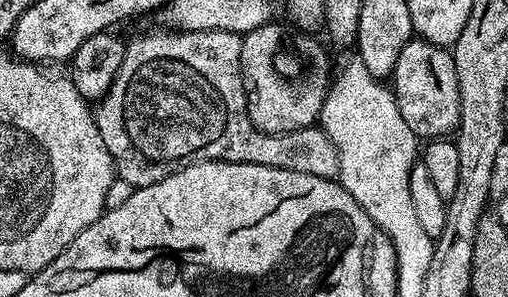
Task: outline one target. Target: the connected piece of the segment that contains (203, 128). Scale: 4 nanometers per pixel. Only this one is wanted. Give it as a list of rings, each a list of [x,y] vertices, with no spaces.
[[[177,30],[163,31],[163,36],[160,33],[154,32],[151,36],[138,36],[133,41],[132,39],[126,45],[126,53],[124,54],[124,62],[120,66],[120,70],[116,74],[116,78],[112,82],[112,86],[108,90],[108,94],[97,101],[96,111],[94,112],[94,121],[100,130],[100,138],[104,138],[104,146],[108,146],[108,154],[112,154],[114,159],[114,171],[117,179],[128,182],[132,187],[143,188],[144,186],[152,186],[152,182],[160,182],[160,178],[168,178],[168,174],[180,171],[181,168],[187,168],[190,164],[198,164],[202,160],[227,160],[233,164],[259,164],[260,166],[272,166],[273,168],[283,168],[284,170],[296,170],[300,174],[316,174],[316,178],[324,178],[325,180],[337,177],[338,175],[338,155],[336,154],[336,146],[332,146],[332,142],[327,138],[326,133],[321,127],[311,126],[302,128],[299,132],[285,132],[277,136],[276,134],[268,134],[260,132],[258,128],[250,121],[248,114],[248,106],[246,105],[246,91],[244,90],[244,78],[242,77],[242,67],[240,66],[240,46],[242,45],[242,36],[236,32],[180,32]]]

